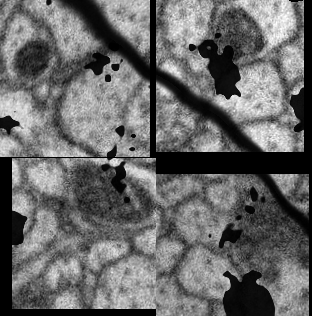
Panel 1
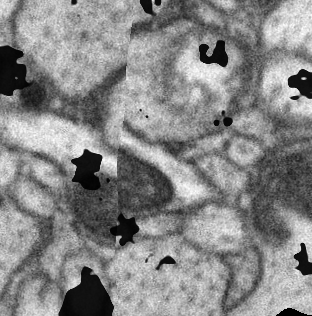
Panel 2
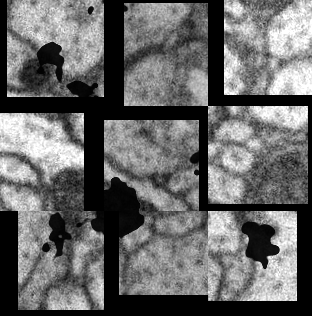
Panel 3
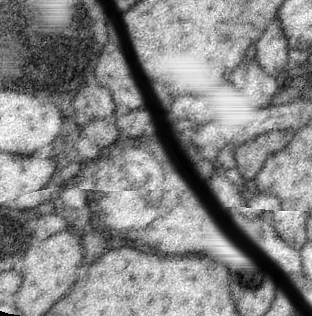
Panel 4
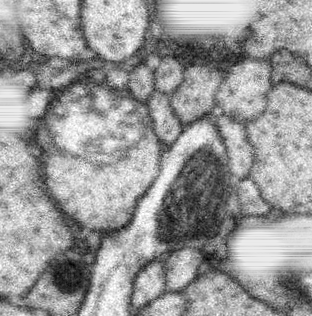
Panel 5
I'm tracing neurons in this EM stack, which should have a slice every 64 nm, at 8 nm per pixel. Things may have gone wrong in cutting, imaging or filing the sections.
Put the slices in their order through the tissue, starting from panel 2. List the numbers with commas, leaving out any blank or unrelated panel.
2, 3, 5, 1, 4

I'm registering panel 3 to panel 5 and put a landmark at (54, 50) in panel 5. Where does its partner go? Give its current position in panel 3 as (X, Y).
(270, 40)

